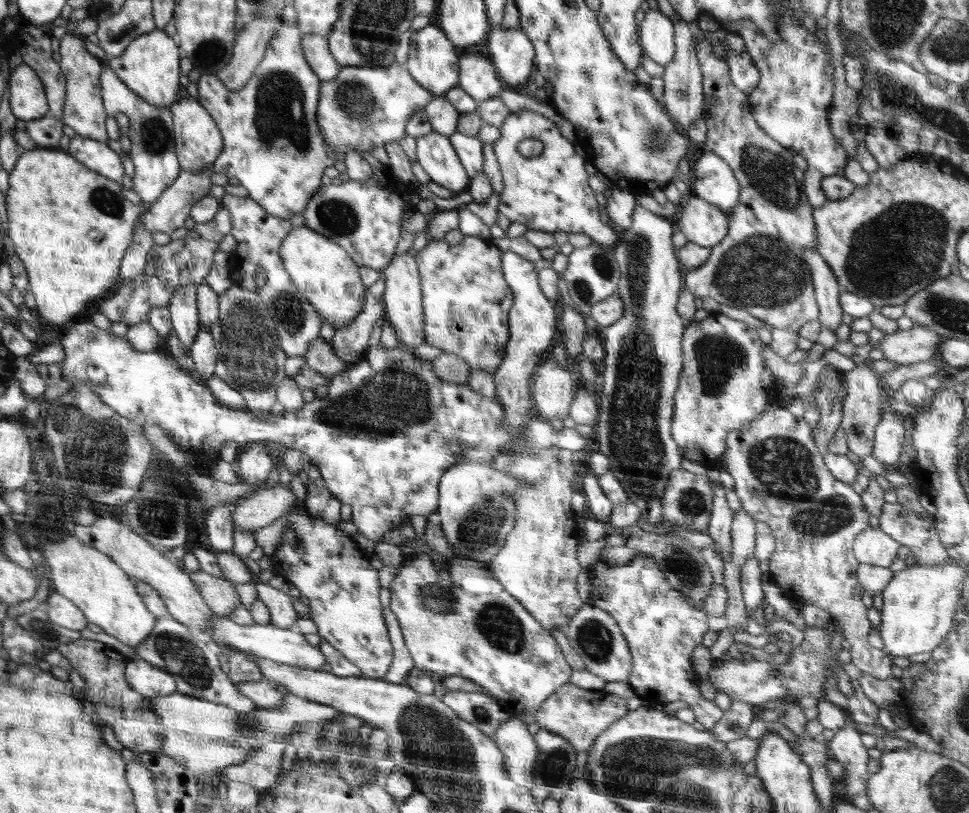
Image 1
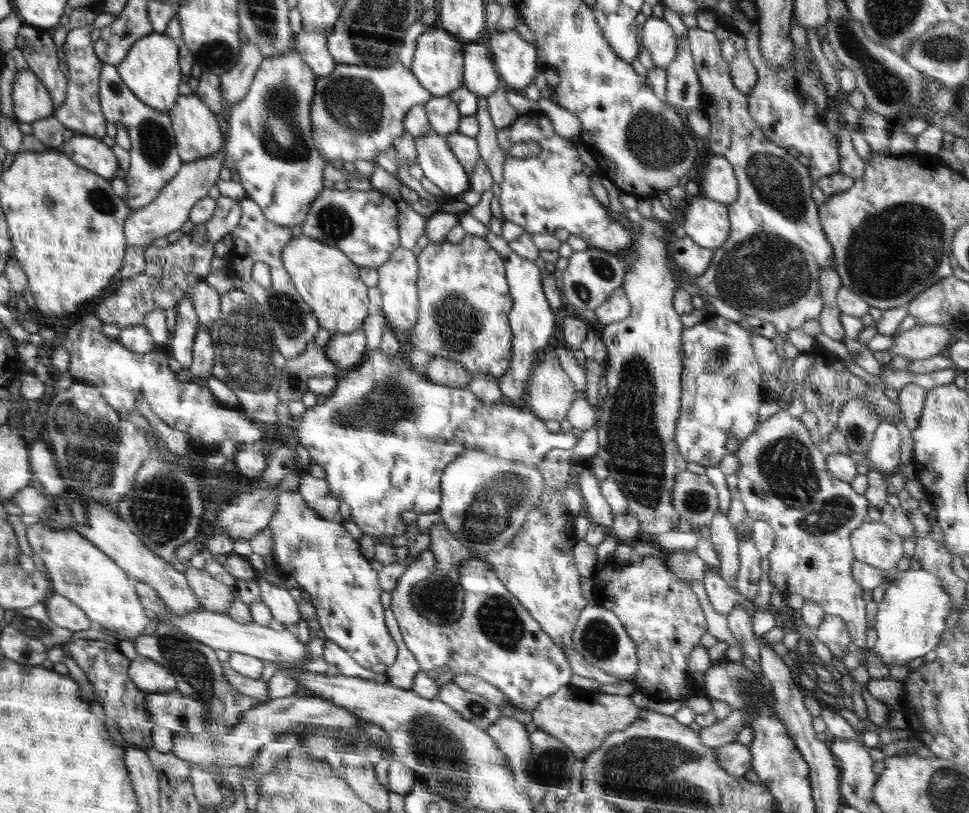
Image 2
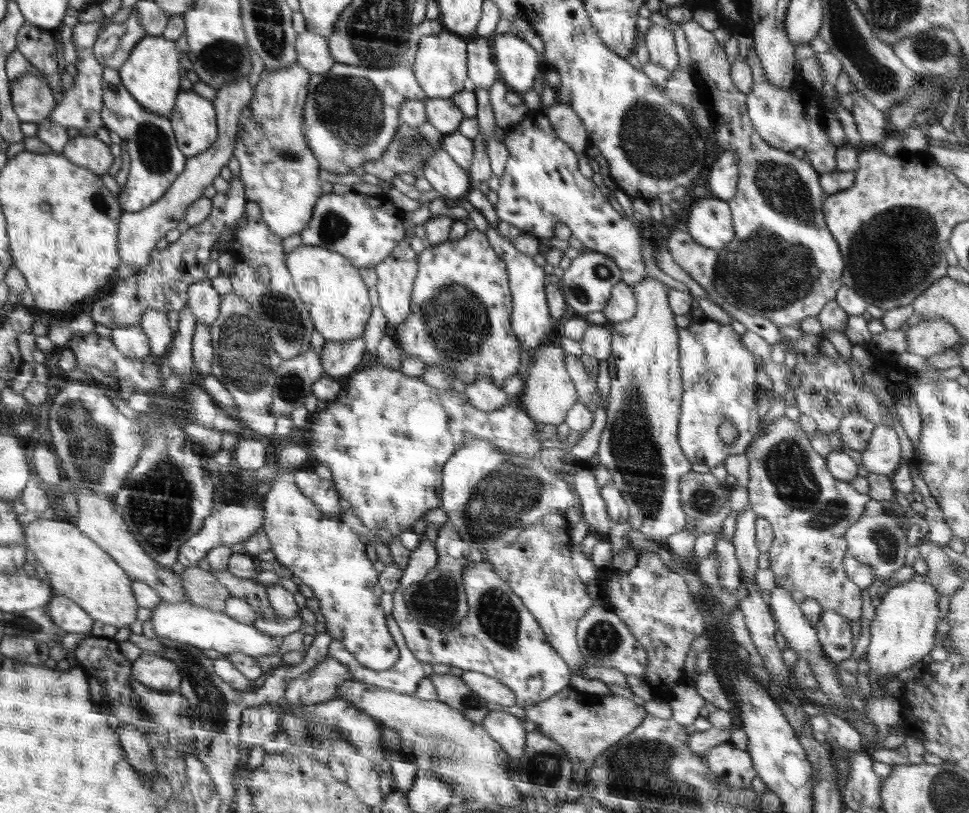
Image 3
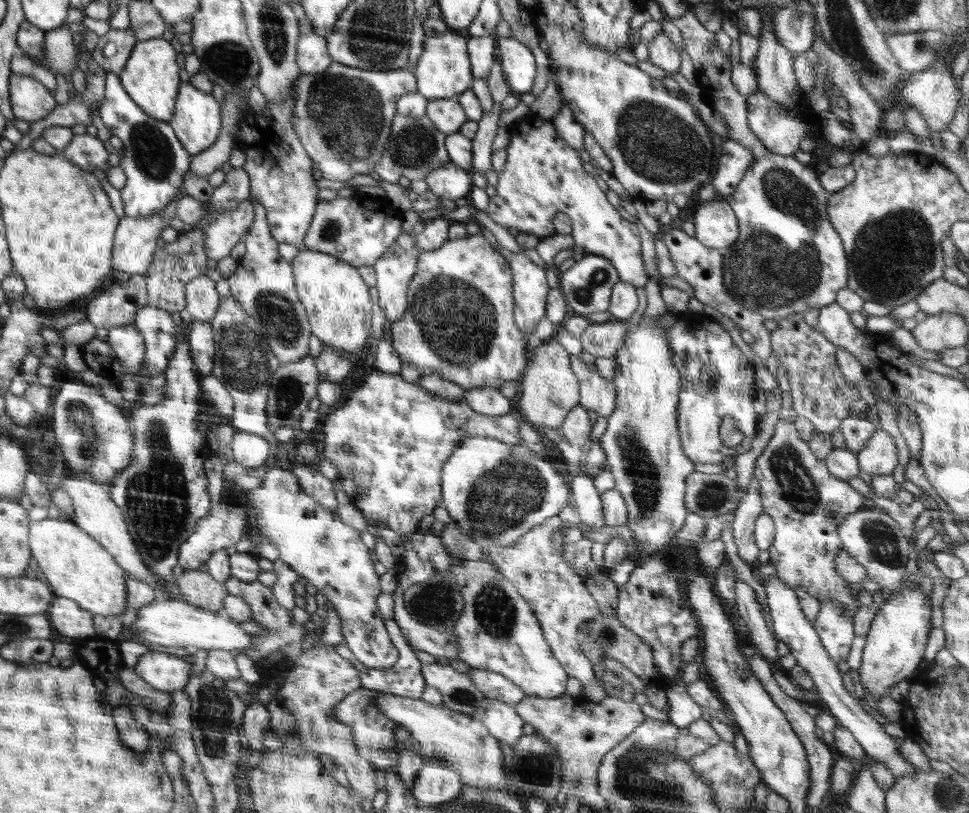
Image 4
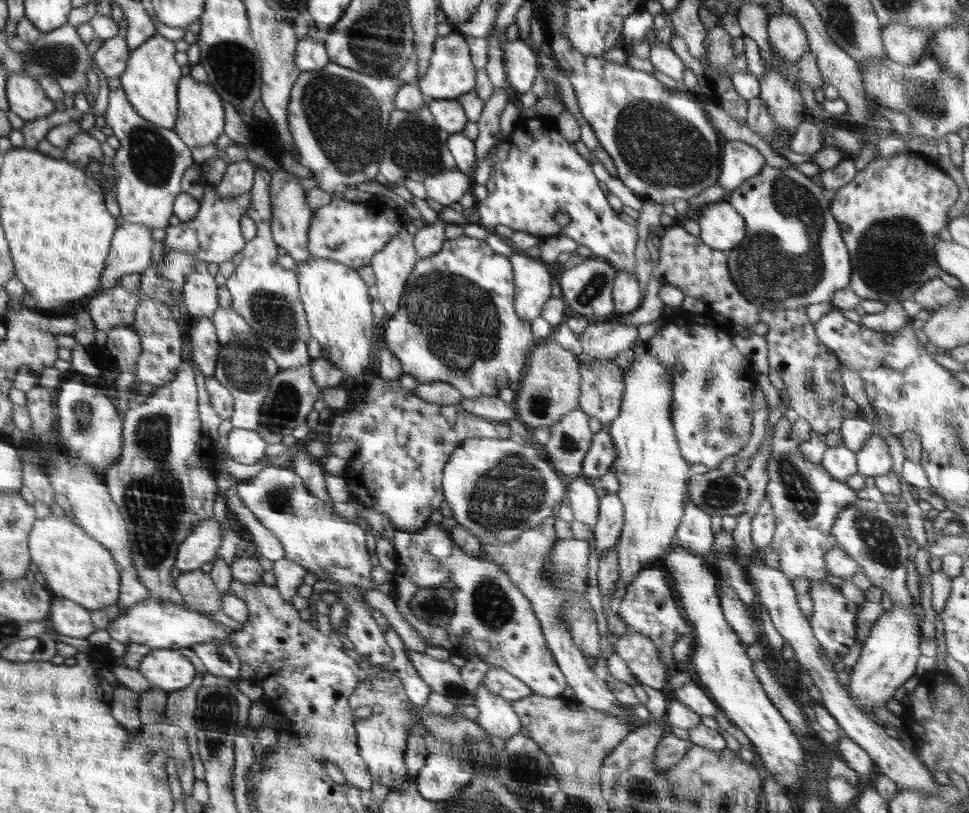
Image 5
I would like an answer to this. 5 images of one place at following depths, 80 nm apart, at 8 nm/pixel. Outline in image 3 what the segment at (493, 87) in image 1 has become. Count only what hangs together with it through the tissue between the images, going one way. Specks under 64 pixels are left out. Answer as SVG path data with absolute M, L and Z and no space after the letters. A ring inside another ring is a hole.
M487 37L467 40L467 78L471 89L490 88L499 76L495 55Z

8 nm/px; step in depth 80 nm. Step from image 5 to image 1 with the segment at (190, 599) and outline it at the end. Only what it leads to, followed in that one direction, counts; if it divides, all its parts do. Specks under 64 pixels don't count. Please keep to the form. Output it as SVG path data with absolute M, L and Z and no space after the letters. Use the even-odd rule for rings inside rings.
M200 569L190 572L189 575L215 616L226 617L242 603L231 581L212 576L211 573L202 572Z

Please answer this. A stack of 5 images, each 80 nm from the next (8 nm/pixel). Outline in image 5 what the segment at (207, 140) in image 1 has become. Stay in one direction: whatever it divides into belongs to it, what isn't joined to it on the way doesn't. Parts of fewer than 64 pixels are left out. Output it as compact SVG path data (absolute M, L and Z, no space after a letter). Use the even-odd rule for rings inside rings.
M186 73L184 78L179 80L178 103L178 120L173 131L186 142L188 148L204 147L215 143L218 136L223 133L225 110L220 96L214 92L211 85L202 80L195 80L195 77Z

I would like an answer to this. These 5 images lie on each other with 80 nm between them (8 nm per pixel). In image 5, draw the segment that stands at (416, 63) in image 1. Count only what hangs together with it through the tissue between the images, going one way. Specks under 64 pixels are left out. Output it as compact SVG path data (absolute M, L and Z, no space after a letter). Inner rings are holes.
M454 31L435 40L427 71L416 80L416 83L423 96L428 96L430 100L456 99L473 90L476 73L464 36Z

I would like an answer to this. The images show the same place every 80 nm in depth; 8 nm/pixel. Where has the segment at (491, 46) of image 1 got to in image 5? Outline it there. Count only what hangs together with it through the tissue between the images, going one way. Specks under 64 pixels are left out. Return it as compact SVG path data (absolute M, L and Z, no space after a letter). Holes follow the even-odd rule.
M507 40L503 44L503 49L507 81L516 92L528 92L538 73L533 50L521 40Z

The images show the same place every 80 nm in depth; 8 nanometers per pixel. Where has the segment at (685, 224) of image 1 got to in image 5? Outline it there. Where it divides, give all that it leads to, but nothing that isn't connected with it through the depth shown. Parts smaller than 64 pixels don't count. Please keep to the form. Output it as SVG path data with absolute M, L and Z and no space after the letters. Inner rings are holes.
M726 199L708 203L697 224L700 225L699 237L702 242L714 250L735 250L746 236L744 219Z

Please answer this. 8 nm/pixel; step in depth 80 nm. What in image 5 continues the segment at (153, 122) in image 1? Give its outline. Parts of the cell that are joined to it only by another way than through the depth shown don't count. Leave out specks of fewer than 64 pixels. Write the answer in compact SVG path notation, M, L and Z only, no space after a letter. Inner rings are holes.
M119 78L108 80L108 107L103 113L106 124L120 141L112 168L118 172L116 181L108 178L119 202L120 216L126 222L142 223L153 228L166 229L174 213L175 200L180 192L180 178L192 164L192 152L186 142L169 128L159 127L135 111Z

